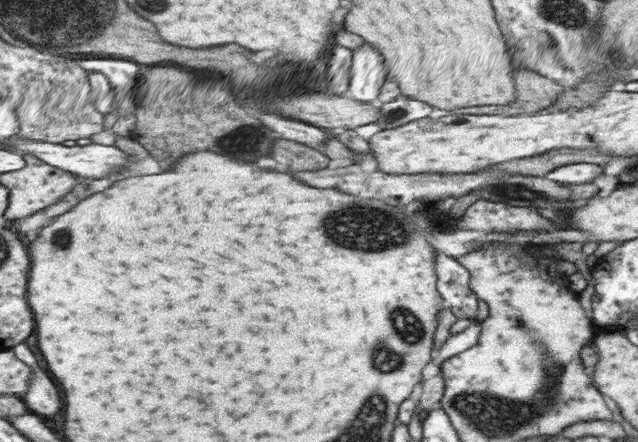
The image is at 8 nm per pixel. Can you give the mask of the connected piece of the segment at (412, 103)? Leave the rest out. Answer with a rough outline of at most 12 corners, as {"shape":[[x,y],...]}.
{"shape":[[399,95],[380,104],[375,124],[394,129],[429,117],[429,103]]}

